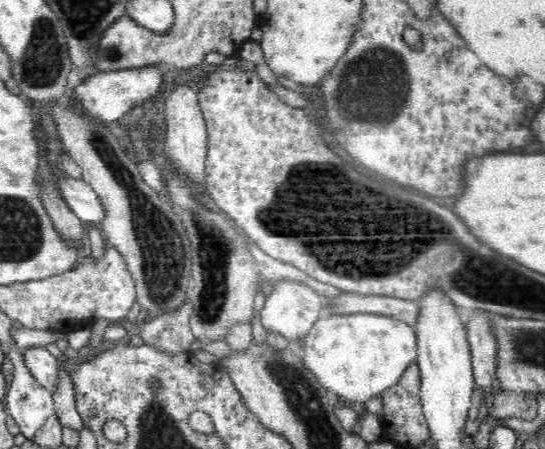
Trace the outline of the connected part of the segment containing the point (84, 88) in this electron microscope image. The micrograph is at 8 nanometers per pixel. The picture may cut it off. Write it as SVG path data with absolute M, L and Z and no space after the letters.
M146 65L120 71L97 72L87 82L82 82L75 87L73 93L80 98L85 110L93 118L104 123L112 123L132 111L133 107L141 106L145 101L155 97L160 91L165 71L163 65Z

